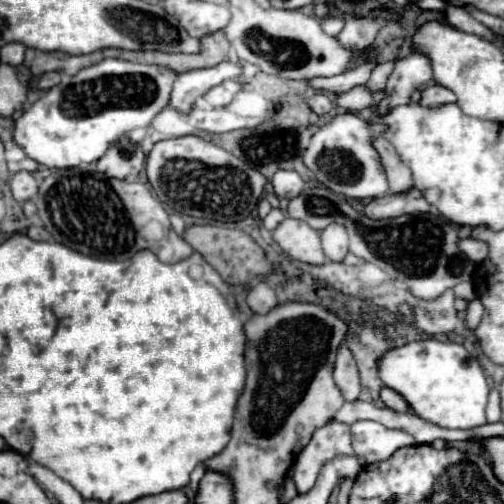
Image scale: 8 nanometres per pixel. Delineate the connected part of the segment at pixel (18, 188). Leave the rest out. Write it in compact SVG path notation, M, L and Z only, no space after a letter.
M18 171L14 177L12 177L12 195L18 203L24 203L28 199L34 199L38 195L38 181L32 173L28 171Z

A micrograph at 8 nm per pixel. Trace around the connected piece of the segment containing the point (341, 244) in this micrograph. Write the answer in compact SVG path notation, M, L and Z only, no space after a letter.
M332 223L332 227L326 227L322 231L322 249L328 261L344 261L348 255L348 235L344 227L338 223Z

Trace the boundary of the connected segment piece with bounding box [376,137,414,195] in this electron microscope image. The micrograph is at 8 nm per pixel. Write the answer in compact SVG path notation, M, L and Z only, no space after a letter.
M378 137L376 139L376 151L380 153L384 171L388 175L388 183L390 183L390 193L398 195L398 193L408 193L414 185L412 185L412 173L408 171L408 167L404 163L400 163L400 157L396 155L394 147L384 139Z

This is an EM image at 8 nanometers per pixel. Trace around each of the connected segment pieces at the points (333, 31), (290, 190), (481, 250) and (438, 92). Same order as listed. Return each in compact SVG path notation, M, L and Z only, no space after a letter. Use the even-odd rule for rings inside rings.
M330 17L330 19L322 21L322 27L324 27L324 31L328 31L328 35L338 35L342 31L344 23L346 23L344 17Z
M280 169L280 171L274 173L272 185L274 185L274 191L276 191L276 195L280 199L294 199L304 189L302 177L296 171L284 171L284 169Z
M462 239L458 243L460 251L472 261L472 263L480 263L484 261L484 257L488 255L488 247L486 243L480 243L480 241L474 241L474 239Z
M436 83L426 87L420 97L420 103L428 105L428 107L436 107L436 103L454 103L454 101L456 101L456 95L450 89L436 85Z

